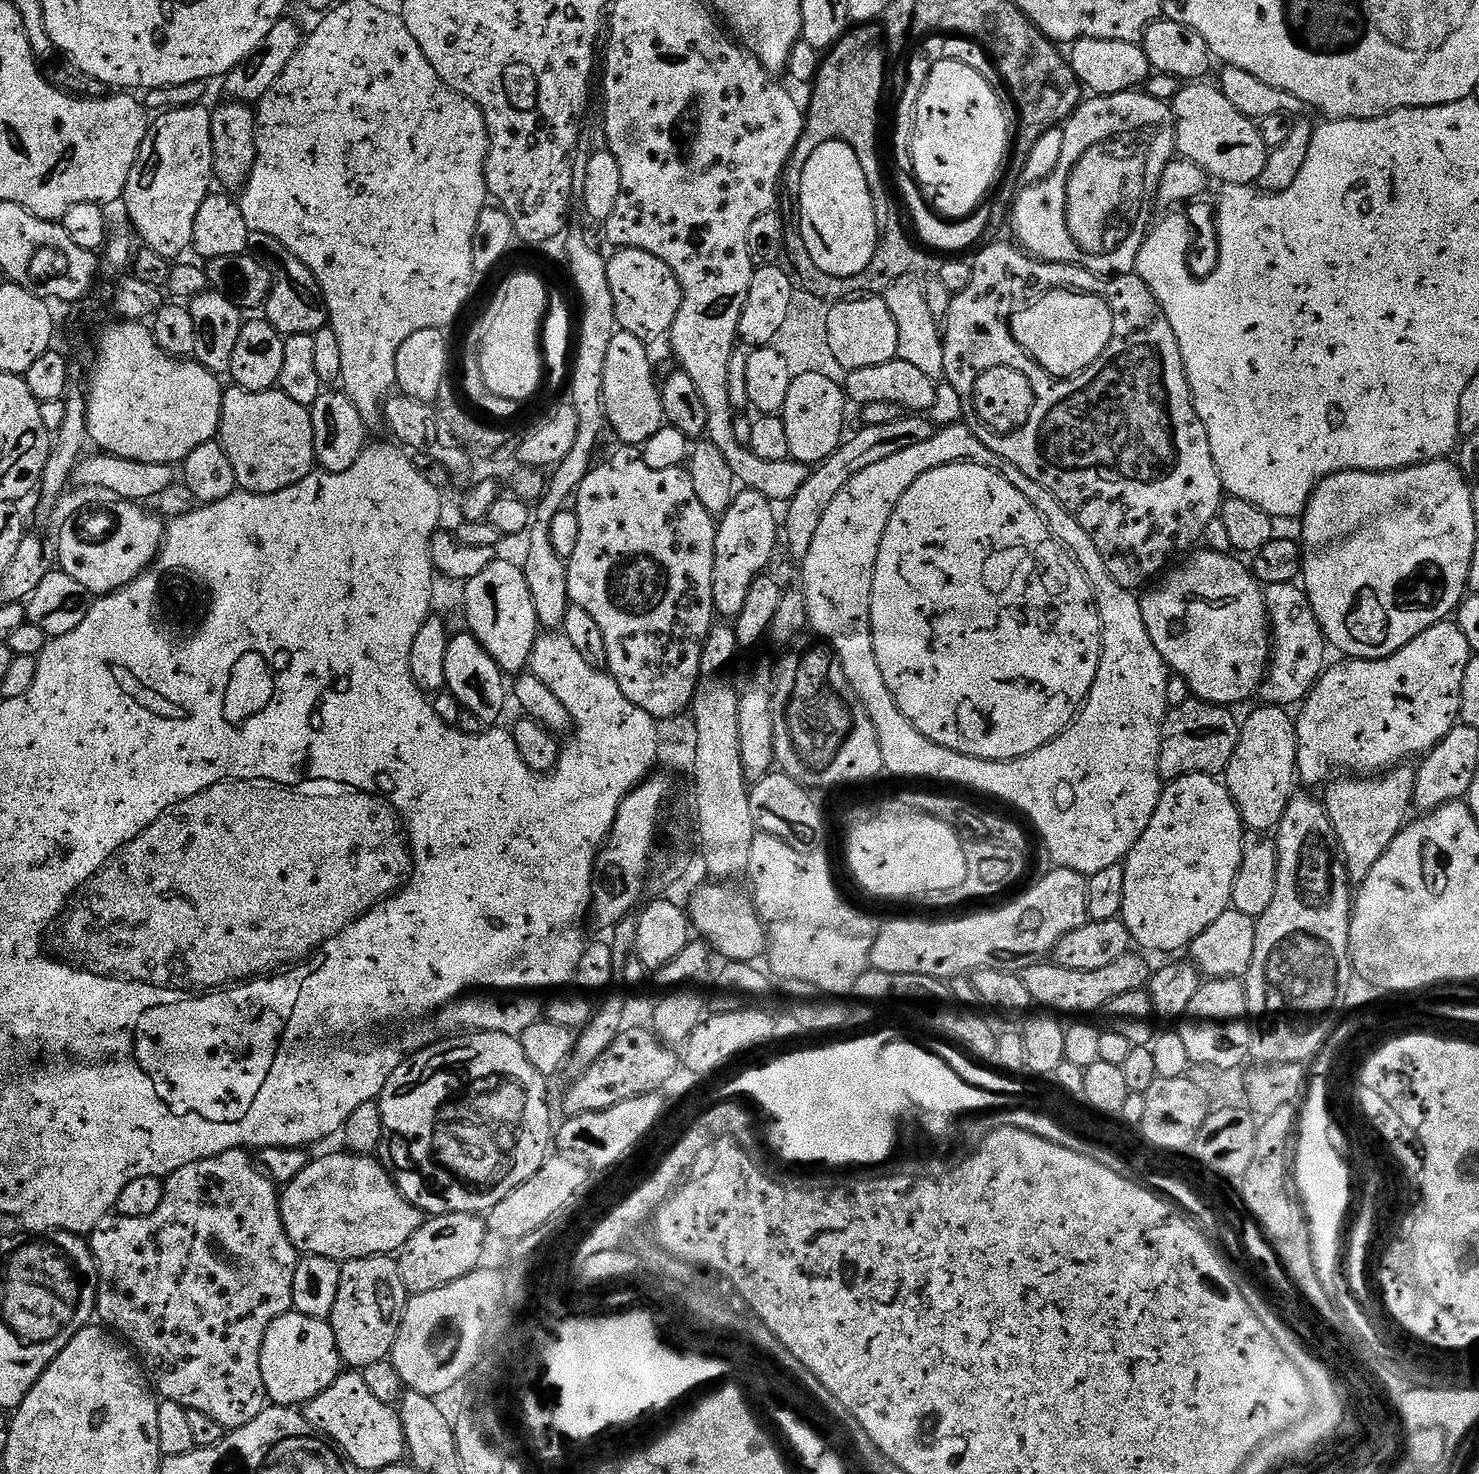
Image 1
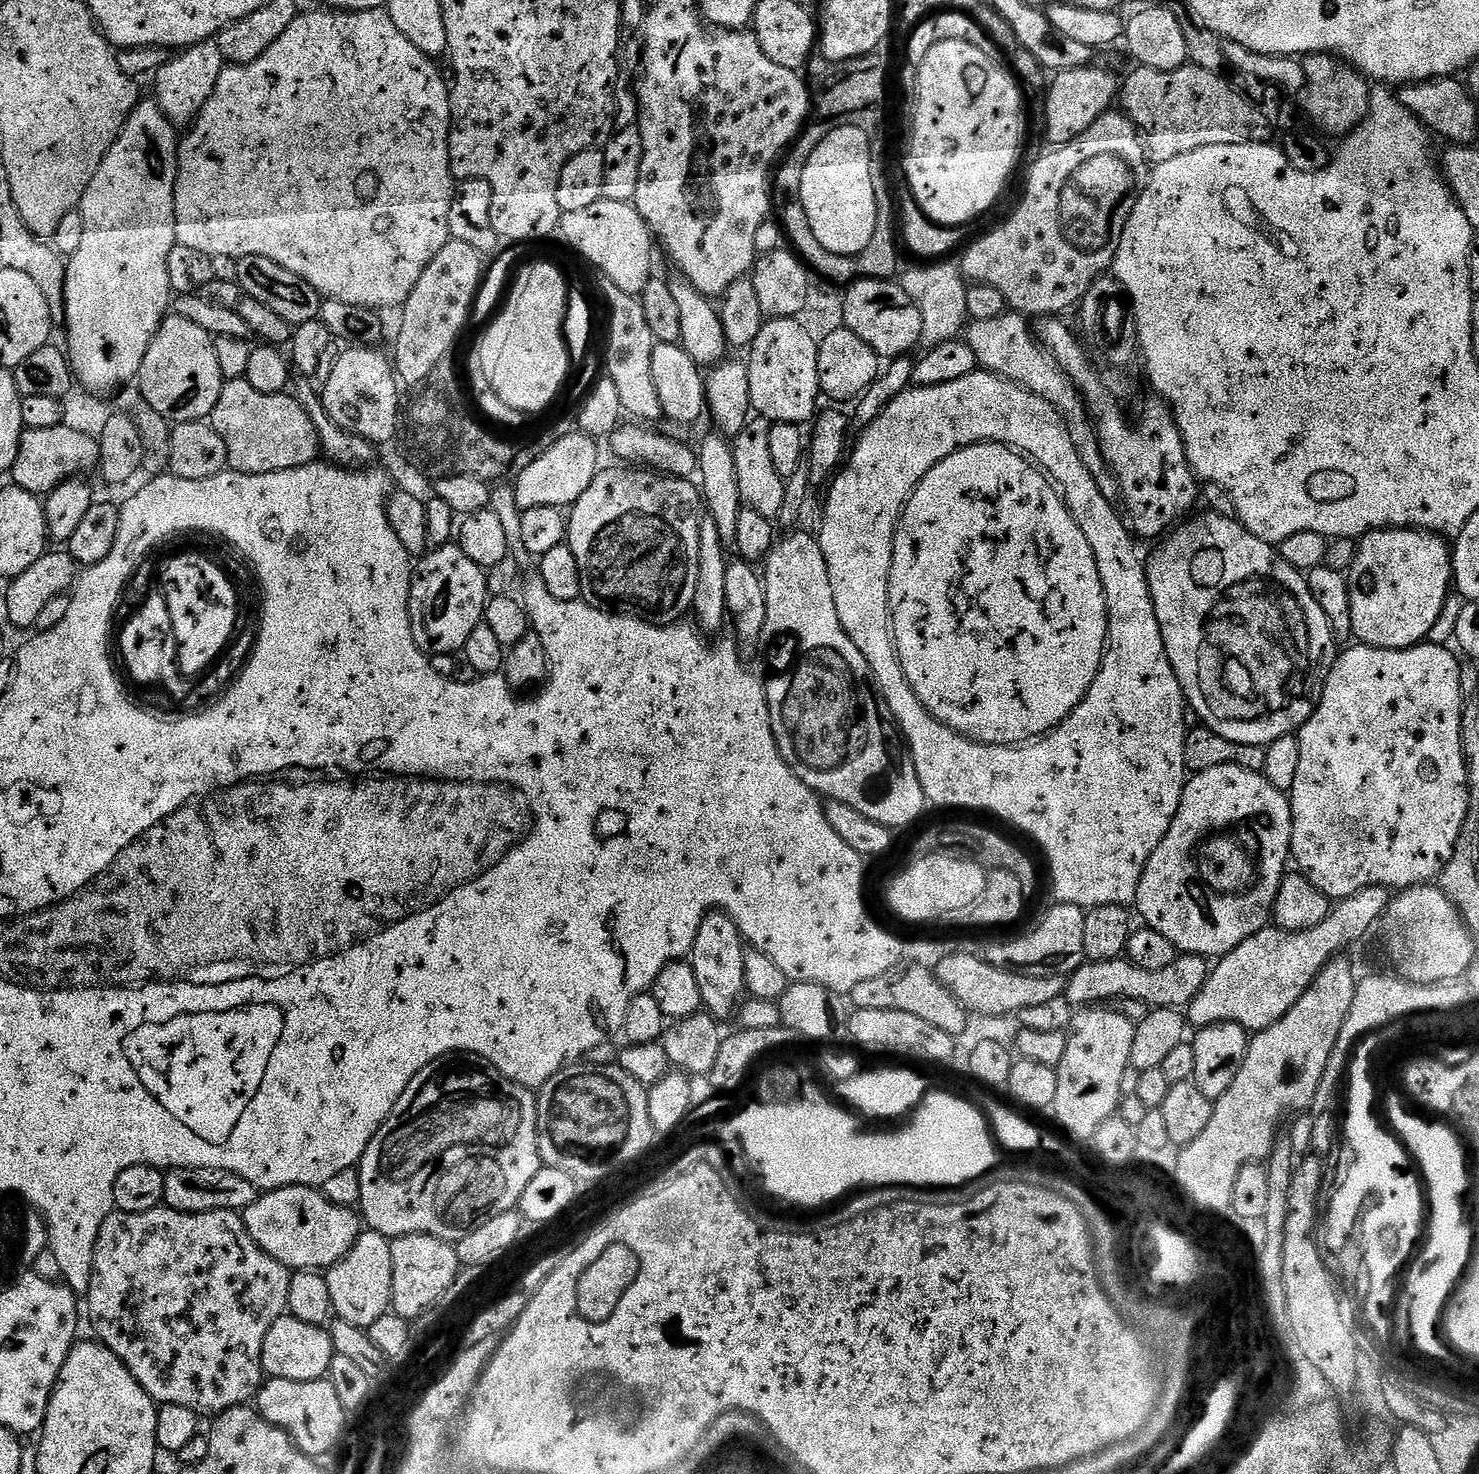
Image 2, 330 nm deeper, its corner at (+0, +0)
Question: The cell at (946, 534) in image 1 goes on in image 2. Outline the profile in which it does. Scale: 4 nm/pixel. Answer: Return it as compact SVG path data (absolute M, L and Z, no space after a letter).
M985 442L972 444L968 448L959 448L957 452L950 454L942 462L938 462L938 466L934 466L934 470L930 470L920 479L920 485L908 499L908 504L904 507L904 514L900 518L900 525L896 528L892 565L888 571L888 610L892 614L892 639L896 641L896 653L918 702L922 702L924 709L938 722L942 722L946 727L954 729L962 736L967 736L970 740L977 740L979 744L1023 746L1041 736L1047 736L1088 695L1090 686L1096 681L1096 675L1100 673L1100 668L1104 664L1104 654L1108 643L1108 603L1104 597L1104 587L1102 578L1098 574L1098 562L1094 558L1094 550L1090 550L1090 542L1086 542L1086 534L1082 534L1078 522L1074 522L1069 505L1058 491L1057 485L1031 459L1025 458L1017 449L1004 442Z

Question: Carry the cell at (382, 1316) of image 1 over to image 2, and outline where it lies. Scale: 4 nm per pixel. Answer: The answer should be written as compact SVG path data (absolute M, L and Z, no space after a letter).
M371 1230L361 1231L354 1246L326 1272L333 1313L350 1326L367 1329L392 1306L392 1267L389 1237Z

